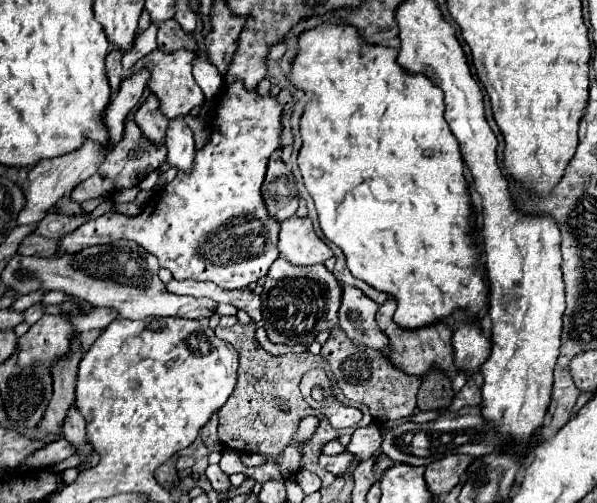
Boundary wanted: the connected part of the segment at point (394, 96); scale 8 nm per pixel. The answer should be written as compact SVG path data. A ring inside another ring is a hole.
M323 22L311 30L303 30L297 36L297 46L299 46L299 50L291 62L291 72L287 74L287 80L295 88L299 88L303 92L311 92L311 100L307 102L307 106L301 114L301 120L299 120L299 134L301 134L303 146L299 150L297 164L299 164L305 188L311 194L311 198L315 200L319 224L321 224L325 238L329 238L333 244L337 244L343 250L347 266L355 278L361 278L369 286L397 298L399 310L395 312L395 318L399 320L397 322L399 326L421 328L421 326L431 324L441 318L447 320L447 318L451 318L451 312L455 308L465 308L471 316L477 316L481 312L481 308L485 308L489 292L487 292L487 284L483 282L485 268L483 268L483 260L481 260L481 248L477 246L477 242L473 242L473 234L469 234L469 230L471 230L471 222L469 222L471 198L469 198L469 184L463 176L465 164L463 164L463 158L459 152L457 138L451 134L451 128L447 126L443 92L439 90L439 86L435 86L429 78L425 78L425 74L411 74L405 68L401 68L395 60L397 48L369 44L363 38L363 34L351 24Z

